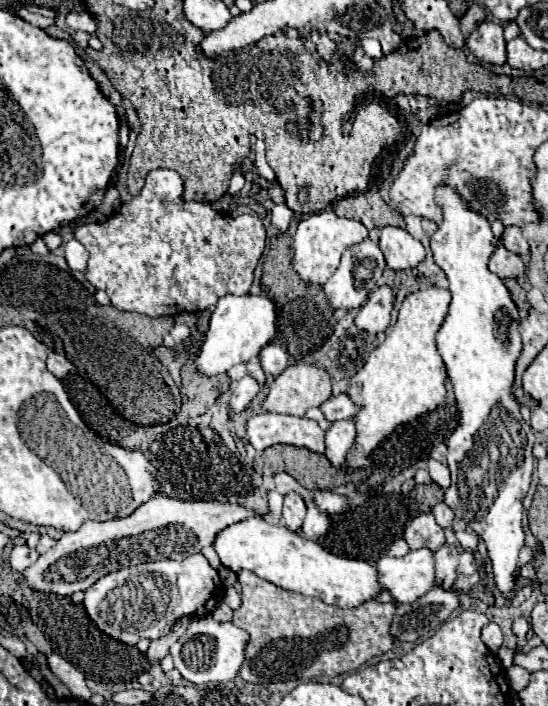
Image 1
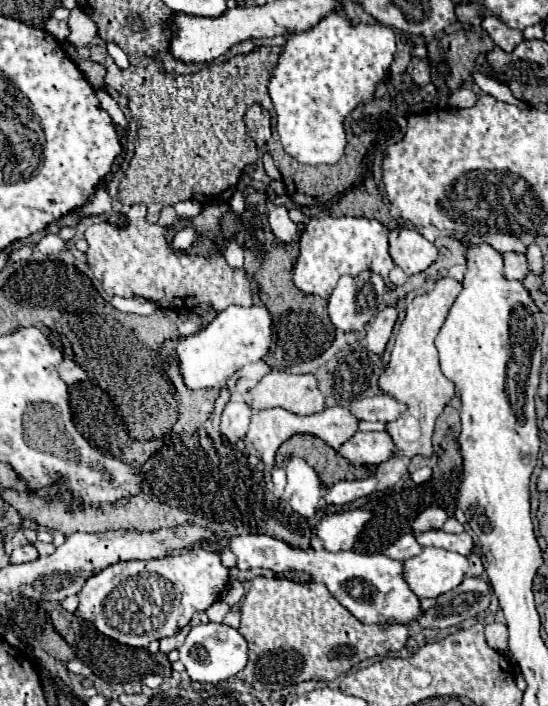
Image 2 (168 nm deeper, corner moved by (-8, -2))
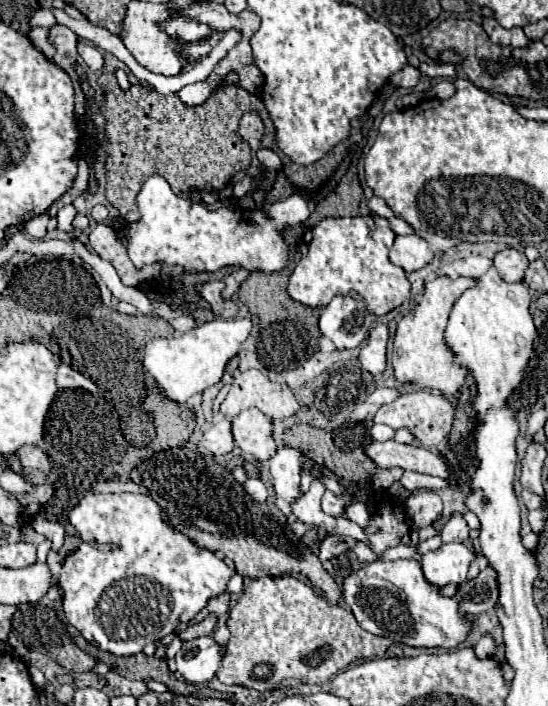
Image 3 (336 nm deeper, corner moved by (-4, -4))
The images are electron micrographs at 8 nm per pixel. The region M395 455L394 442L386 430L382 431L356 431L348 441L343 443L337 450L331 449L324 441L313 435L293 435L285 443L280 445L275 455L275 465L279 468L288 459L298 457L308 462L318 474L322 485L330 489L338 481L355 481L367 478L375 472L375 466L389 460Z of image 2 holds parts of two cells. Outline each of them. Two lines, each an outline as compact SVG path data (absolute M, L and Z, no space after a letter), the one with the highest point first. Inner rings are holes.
M358 430L337 450L343 459L355 466L375 467L395 455L394 442L386 430Z
M293 435L287 439L275 455L275 465L280 468L282 463L294 457L307 461L326 489L338 481L364 479L375 472L373 466L352 465L338 454L338 450L331 449L313 435Z

